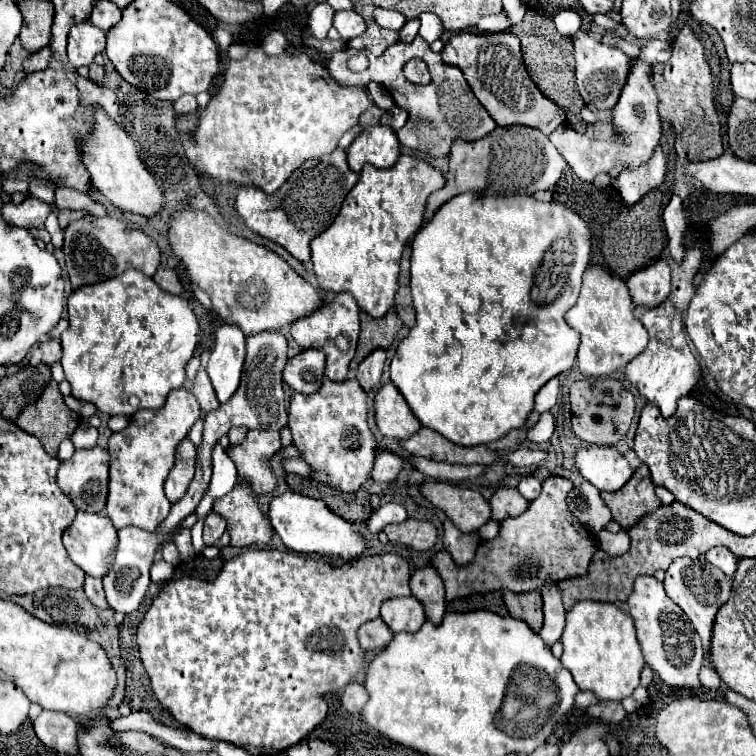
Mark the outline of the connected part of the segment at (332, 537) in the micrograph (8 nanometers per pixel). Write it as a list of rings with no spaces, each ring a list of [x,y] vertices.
[[[284,493],[276,495],[268,501],[268,517],[276,533],[280,535],[282,543],[288,549],[304,555],[326,555],[330,559],[352,561],[364,553],[364,537],[360,531],[352,529],[352,523],[334,515],[324,501],[304,497],[298,493]]]

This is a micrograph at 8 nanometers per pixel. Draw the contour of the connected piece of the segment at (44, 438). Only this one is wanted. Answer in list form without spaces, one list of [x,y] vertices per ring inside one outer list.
[[[50,381],[48,387],[46,387],[46,391],[42,393],[42,397],[40,397],[34,405],[28,405],[28,407],[20,413],[20,419],[18,419],[18,427],[20,427],[22,431],[26,431],[26,433],[38,437],[38,439],[42,441],[46,453],[52,455],[52,457],[58,455],[60,443],[62,443],[64,439],[68,439],[68,437],[76,431],[78,423],[80,423],[80,417],[78,417],[74,411],[68,409],[68,405],[64,403],[64,397],[62,397],[62,393],[60,393],[56,381]]]

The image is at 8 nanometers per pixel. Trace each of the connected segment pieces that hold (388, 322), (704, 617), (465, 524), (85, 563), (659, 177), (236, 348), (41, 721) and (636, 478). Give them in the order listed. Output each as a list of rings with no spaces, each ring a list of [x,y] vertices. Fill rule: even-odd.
[[[394,309],[388,311],[382,319],[372,319],[368,313],[360,315],[362,321],[362,331],[356,347],[356,355],[350,363],[350,369],[354,371],[374,349],[388,349],[398,335],[402,323],[396,319]]]
[[[704,555],[698,559],[698,563],[694,563],[688,557],[680,557],[676,559],[668,569],[666,569],[666,579],[664,579],[664,587],[668,597],[682,607],[682,611],[690,617],[694,629],[698,631],[700,639],[702,639],[702,647],[704,647],[704,657],[708,659],[708,665],[714,669],[714,663],[710,659],[710,639],[712,639],[712,627],[714,627],[714,619],[718,609],[728,601],[730,597],[730,581],[728,577],[718,571],[716,567],[708,567],[704,561]]]
[[[430,481],[424,483],[422,493],[430,503],[440,507],[464,533],[474,533],[490,521],[492,509],[478,491]]]
[[[78,511],[62,541],[70,559],[86,575],[102,577],[108,569],[112,547],[116,547],[116,529],[106,515]]]
[[[658,145],[646,163],[642,163],[636,169],[632,169],[632,167],[624,169],[618,175],[616,187],[618,187],[624,203],[632,205],[640,197],[644,197],[646,191],[656,189],[664,181],[664,175],[666,175],[666,157],[664,157],[662,147]]]
[[[222,325],[216,333],[214,351],[210,355],[206,369],[220,403],[226,403],[240,387],[244,357],[246,357],[244,333],[234,325]]]
[[[42,711],[34,719],[34,731],[38,739],[44,745],[54,747],[58,753],[70,753],[70,755],[78,753],[76,735],[80,729],[84,727],[76,719],[60,711]]]
[[[640,465],[620,491],[602,493],[602,499],[622,529],[634,527],[642,517],[654,513],[662,505],[654,493],[654,483],[646,465]]]

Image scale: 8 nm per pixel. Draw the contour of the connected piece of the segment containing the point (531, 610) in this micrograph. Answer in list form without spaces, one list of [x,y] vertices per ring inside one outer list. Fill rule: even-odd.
[[[504,589],[502,597],[504,597],[504,603],[512,617],[526,621],[532,631],[540,631],[544,615],[542,615],[542,597],[538,591],[512,593],[512,591]]]

